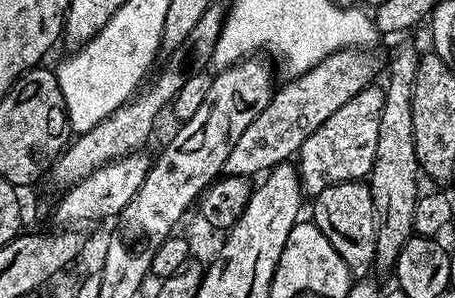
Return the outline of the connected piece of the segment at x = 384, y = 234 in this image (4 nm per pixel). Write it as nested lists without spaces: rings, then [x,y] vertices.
[[[401,43],[389,55],[389,84],[384,84],[385,100],[383,101],[383,113],[379,113],[379,141],[375,149],[375,161],[373,169],[367,176],[367,186],[373,198],[373,218],[377,221],[377,236],[375,237],[375,267],[379,272],[392,272],[397,265],[397,258],[403,249],[403,245],[414,234],[413,218],[415,217],[415,205],[419,198],[417,191],[417,154],[415,153],[415,121],[411,121],[413,112],[413,86],[415,85],[415,73],[421,60],[422,52],[416,51],[409,43]]]

